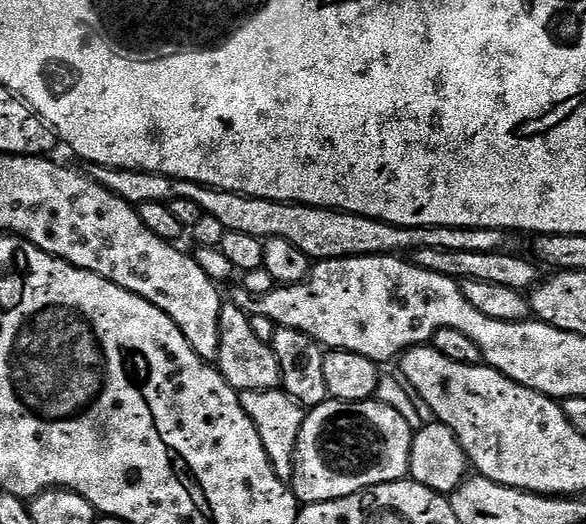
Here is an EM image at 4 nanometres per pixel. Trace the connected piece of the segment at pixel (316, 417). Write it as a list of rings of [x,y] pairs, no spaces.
[[[330,398],[326,403],[311,409],[304,417],[294,454],[290,481],[292,492],[301,505],[321,504],[338,498],[346,498],[350,494],[373,488],[379,484],[403,480],[409,475],[413,435],[413,425],[408,424],[406,418],[398,414],[398,410],[381,404],[375,398],[358,402]]]

